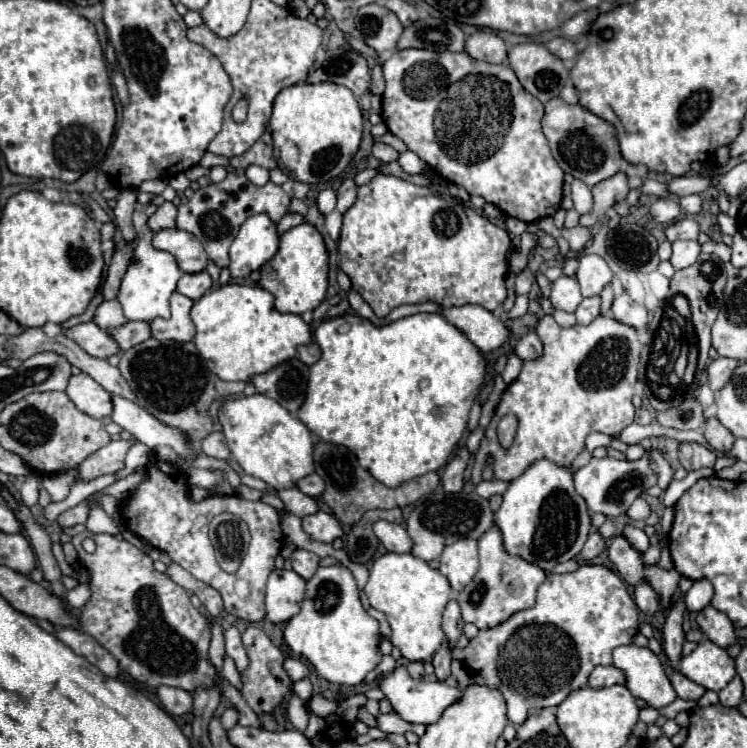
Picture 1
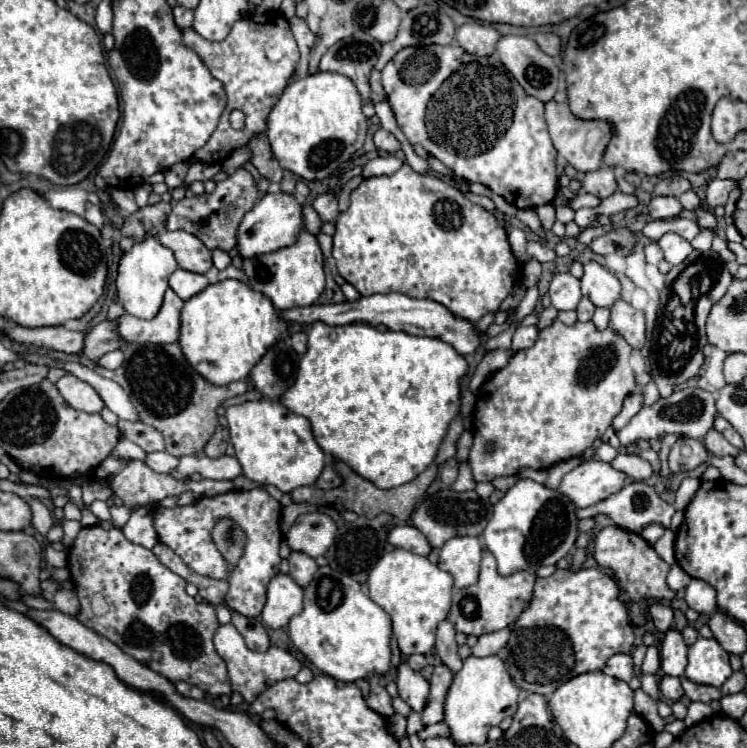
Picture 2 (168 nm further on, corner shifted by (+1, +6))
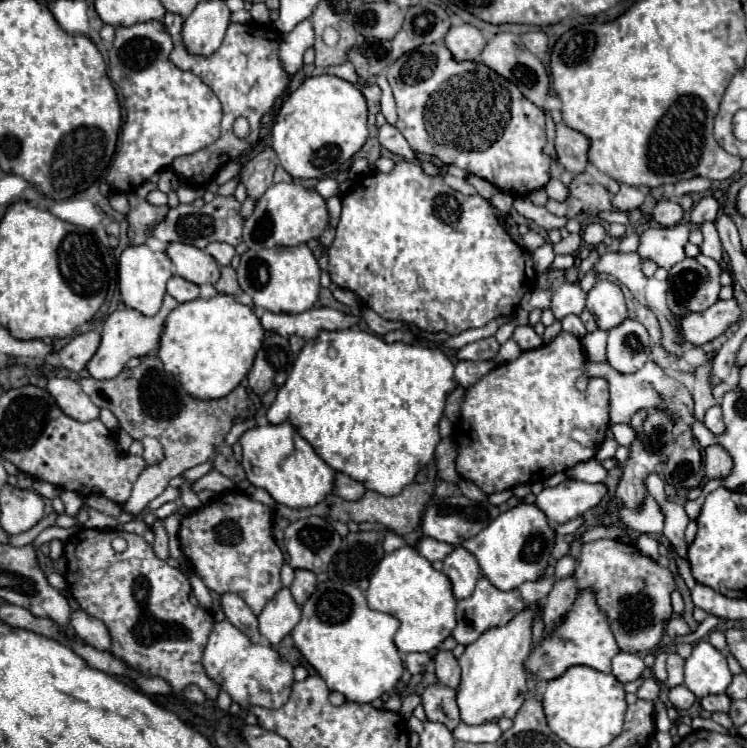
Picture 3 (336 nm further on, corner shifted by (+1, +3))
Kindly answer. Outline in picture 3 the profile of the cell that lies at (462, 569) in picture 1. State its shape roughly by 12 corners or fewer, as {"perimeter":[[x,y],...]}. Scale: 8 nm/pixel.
{"perimeter":[[464,548],[446,556],[442,572],[458,600],[474,592],[482,576]]}

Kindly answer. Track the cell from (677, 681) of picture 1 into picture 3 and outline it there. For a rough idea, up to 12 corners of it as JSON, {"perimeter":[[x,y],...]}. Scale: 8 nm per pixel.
{"perimeter":[[726,694],[706,696],[700,700],[708,712],[728,712],[730,698]]}

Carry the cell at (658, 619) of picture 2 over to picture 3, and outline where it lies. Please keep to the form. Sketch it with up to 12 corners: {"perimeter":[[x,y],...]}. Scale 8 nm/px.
{"perimeter":[[674,616],[666,624],[666,634],[672,638],[688,636],[690,626],[684,618]]}

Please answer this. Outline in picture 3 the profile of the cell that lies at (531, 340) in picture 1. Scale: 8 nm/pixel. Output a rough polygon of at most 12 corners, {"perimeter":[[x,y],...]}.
{"perimeter":[[516,326],[512,338],[522,350],[534,350],[544,344],[528,326]]}

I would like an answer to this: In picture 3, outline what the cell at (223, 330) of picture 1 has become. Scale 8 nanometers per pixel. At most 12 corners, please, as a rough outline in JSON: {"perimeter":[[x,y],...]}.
{"perimeter":[[228,294],[178,304],[156,354],[216,400],[250,372],[264,330]]}

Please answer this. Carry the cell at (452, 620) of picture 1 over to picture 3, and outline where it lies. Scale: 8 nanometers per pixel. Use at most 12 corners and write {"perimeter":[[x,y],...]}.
{"perimeter":[[440,650],[436,662],[438,682],[456,690],[460,666],[452,652]]}

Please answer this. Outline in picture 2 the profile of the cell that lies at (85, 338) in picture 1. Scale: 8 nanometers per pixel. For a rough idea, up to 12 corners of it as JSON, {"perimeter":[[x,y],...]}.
{"perimeter":[[68,327],[4,329],[10,341],[56,349],[82,351],[84,331]]}

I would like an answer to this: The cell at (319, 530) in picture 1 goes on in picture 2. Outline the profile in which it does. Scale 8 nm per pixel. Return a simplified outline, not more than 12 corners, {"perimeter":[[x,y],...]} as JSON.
{"perimeter":[[302,513],[290,527],[290,549],[324,555],[338,527],[326,513]]}

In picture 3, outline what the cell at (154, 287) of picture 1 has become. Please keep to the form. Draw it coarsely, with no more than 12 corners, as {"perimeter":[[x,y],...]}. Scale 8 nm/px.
{"perimeter":[[148,246],[120,256],[118,284],[128,308],[154,316],[172,260]]}

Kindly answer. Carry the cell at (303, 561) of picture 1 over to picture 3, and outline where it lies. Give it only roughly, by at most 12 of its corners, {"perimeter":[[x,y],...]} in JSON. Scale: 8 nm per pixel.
{"perimeter":[[296,570],[290,592],[302,606],[316,590],[314,572]]}

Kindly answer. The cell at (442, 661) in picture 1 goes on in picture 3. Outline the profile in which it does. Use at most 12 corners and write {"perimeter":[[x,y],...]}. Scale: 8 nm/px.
{"perimeter":[[428,686],[422,704],[428,720],[454,730],[462,722],[456,690]]}

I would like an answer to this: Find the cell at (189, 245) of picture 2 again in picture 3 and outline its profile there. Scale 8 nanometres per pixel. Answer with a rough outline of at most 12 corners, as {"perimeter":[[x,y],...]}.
{"perimeter":[[168,244],[176,274],[198,286],[216,284],[220,268],[196,246]]}

